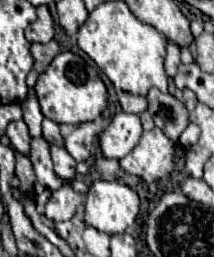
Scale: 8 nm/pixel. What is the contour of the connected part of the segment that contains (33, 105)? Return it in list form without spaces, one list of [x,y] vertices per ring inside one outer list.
[[[29,90],[25,102],[21,104],[23,108],[23,120],[29,128],[29,134],[31,136],[41,136],[41,122],[43,122],[43,114],[41,114],[41,108],[39,108],[39,102],[33,94],[33,90]]]

